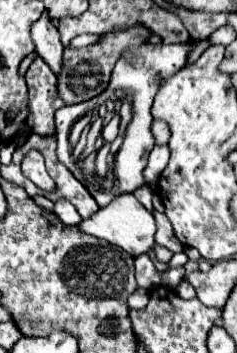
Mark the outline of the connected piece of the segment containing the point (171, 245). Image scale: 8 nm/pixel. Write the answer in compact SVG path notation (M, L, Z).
M152 211L152 217L154 217L154 221L156 221L156 235L154 235L154 239L156 239L156 243L158 245L164 245L166 249L170 249L170 251L182 251L184 247L180 245L180 243L176 243L176 237L174 237L174 233L172 233L172 225L170 225L170 221L168 221L168 217L164 215L164 213L158 213L158 211Z

